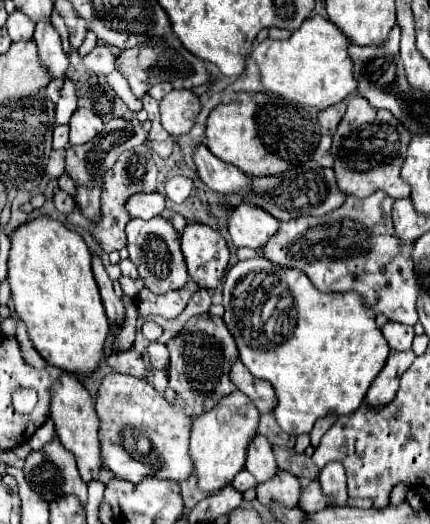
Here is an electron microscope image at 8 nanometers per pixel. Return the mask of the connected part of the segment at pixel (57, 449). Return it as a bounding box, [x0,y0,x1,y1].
[23,437,87,507]

